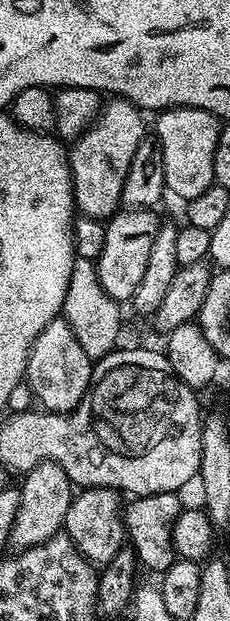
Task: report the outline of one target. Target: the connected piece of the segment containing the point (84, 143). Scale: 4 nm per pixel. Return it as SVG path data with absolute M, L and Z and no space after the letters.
M118 96L107 101L102 103L89 129L69 146L75 208L84 218L107 220L120 209L129 164L133 164L133 156L145 136L144 115L139 107Z

